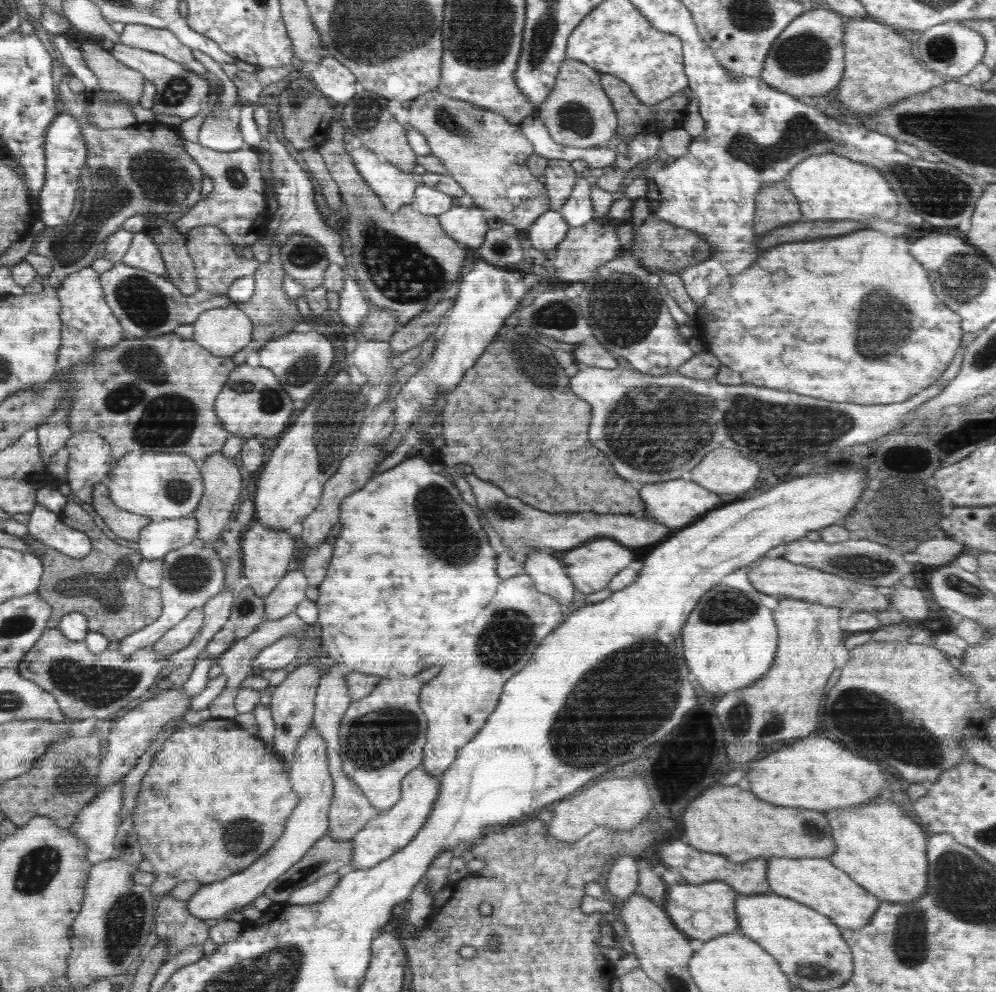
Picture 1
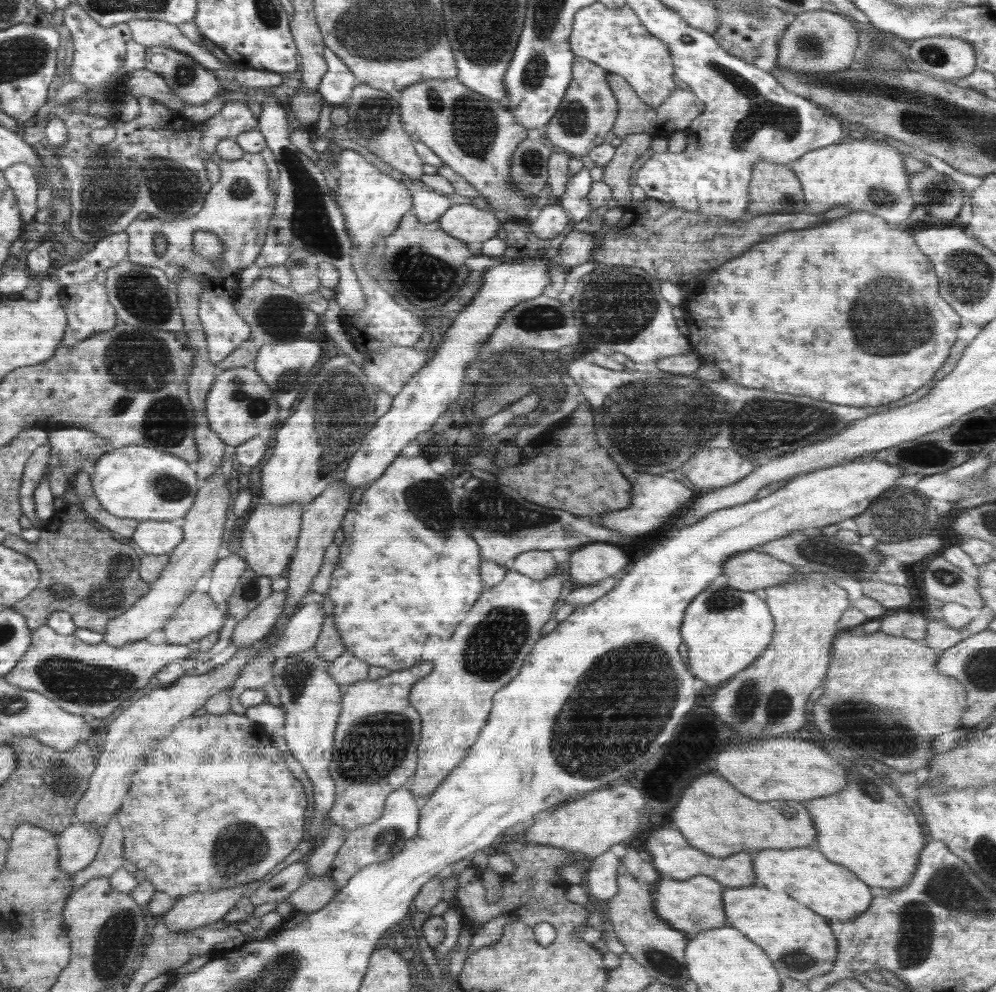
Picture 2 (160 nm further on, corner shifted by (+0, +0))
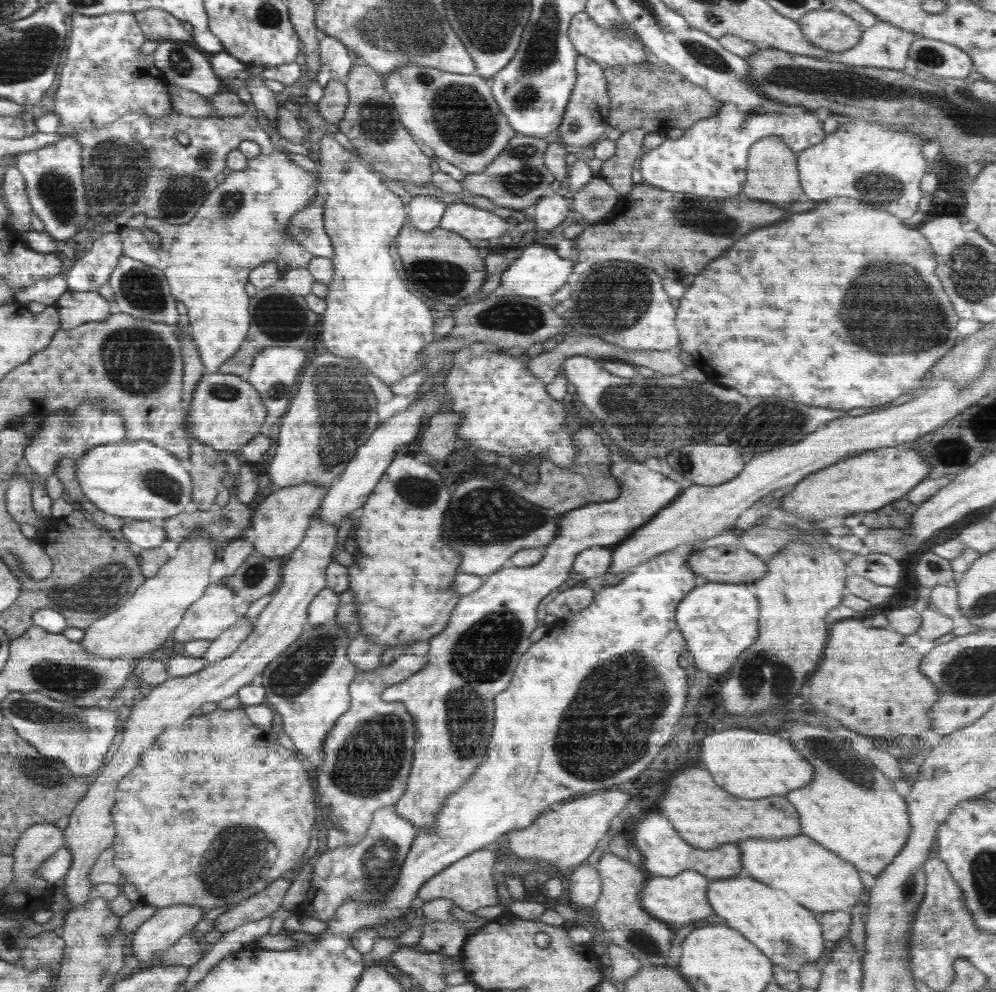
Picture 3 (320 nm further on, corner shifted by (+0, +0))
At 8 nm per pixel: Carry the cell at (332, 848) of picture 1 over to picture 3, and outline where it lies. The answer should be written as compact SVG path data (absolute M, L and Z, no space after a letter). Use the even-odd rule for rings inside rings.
M293 877L278 878L258 894L240 901L215 919L213 930L226 933L254 920L270 917L274 910L280 908Z

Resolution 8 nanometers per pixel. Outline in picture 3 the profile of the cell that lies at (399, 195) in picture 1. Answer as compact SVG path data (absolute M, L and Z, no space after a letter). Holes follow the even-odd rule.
M324 135L320 139L319 163L320 189L324 194L323 223L324 230L328 233L334 258L334 280L328 286L328 292L323 298L326 301L326 310L321 316L321 337L327 351L342 358L356 358L362 362L362 366L371 372L372 376L379 378L388 387L398 383L400 379L417 372L423 364L421 352L426 346L437 340L434 336L434 318L428 306L420 297L408 292L402 278L398 276L394 262L390 258L388 246L404 228L404 220L407 220L406 206L402 200L392 194L384 181L372 171L369 171L365 162L330 135Z

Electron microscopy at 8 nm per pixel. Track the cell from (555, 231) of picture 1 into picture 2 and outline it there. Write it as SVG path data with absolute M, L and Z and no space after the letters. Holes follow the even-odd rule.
M558 202L545 205L528 220L531 230L542 240L556 238L570 223L567 210Z

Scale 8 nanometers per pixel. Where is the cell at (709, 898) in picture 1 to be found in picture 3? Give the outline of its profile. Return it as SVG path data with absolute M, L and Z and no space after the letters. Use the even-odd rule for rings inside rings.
M684 870L674 877L653 877L645 879L641 890L641 906L648 914L676 928L686 926L696 920L704 920L715 912L706 896L711 879L694 870Z

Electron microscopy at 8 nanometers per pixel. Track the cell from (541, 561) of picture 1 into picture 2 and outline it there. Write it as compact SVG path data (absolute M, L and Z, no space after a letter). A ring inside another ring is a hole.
M546 549L529 550L518 554L514 559L514 571L520 572L535 581L552 576L558 569L552 553Z

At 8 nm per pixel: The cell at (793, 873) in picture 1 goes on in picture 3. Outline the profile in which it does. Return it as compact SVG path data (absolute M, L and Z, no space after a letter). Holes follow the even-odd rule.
M797 834L790 838L783 839L761 839L747 838L736 844L740 849L742 856L743 875L755 878L767 885L772 884L772 880L780 876L788 876L792 884L800 886L800 904L809 908L814 913L823 913L830 911L849 911L860 899L863 893L863 884L859 871L850 862L838 858L837 854L830 852L825 846L819 845L805 834Z

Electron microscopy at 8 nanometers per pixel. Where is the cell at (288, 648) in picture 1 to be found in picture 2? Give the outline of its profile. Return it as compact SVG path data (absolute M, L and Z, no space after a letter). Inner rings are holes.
M320 603L305 604L287 624L285 632L272 646L276 659L294 656L315 646L326 615Z

